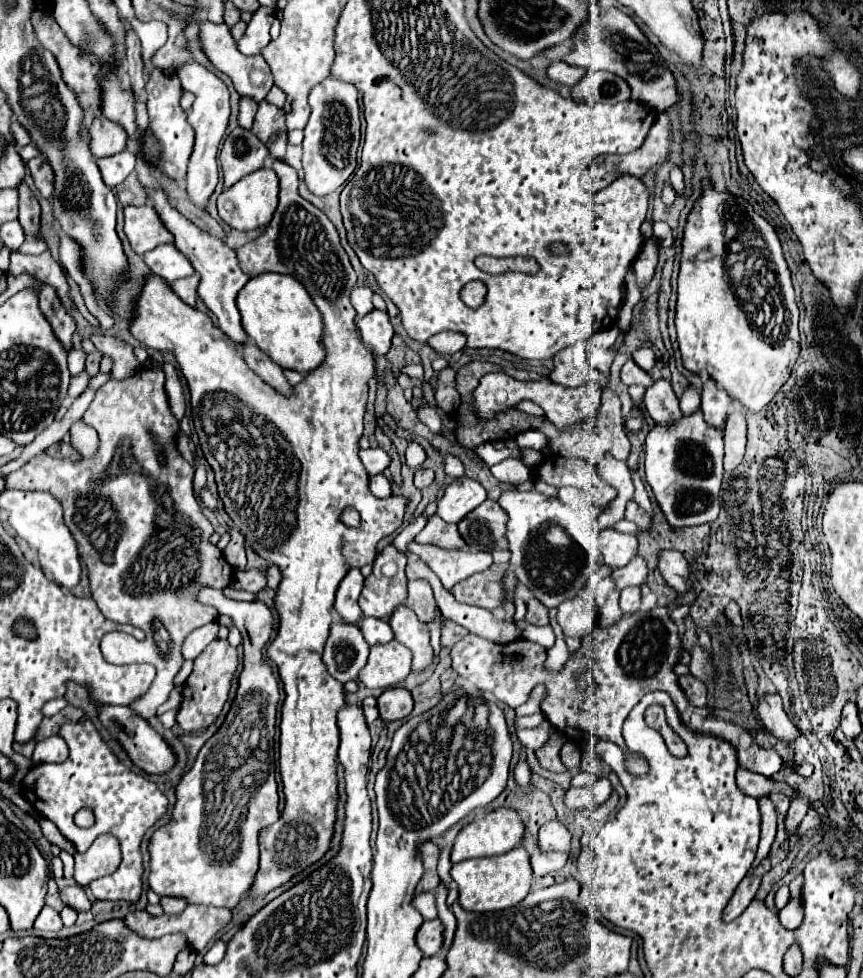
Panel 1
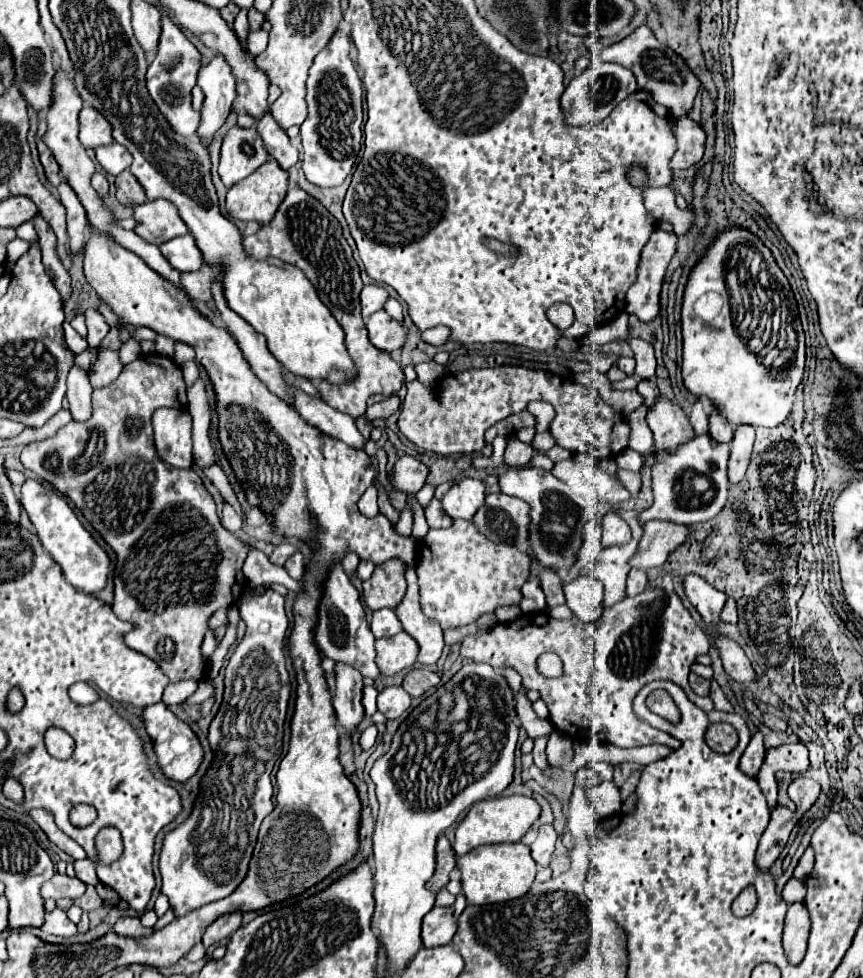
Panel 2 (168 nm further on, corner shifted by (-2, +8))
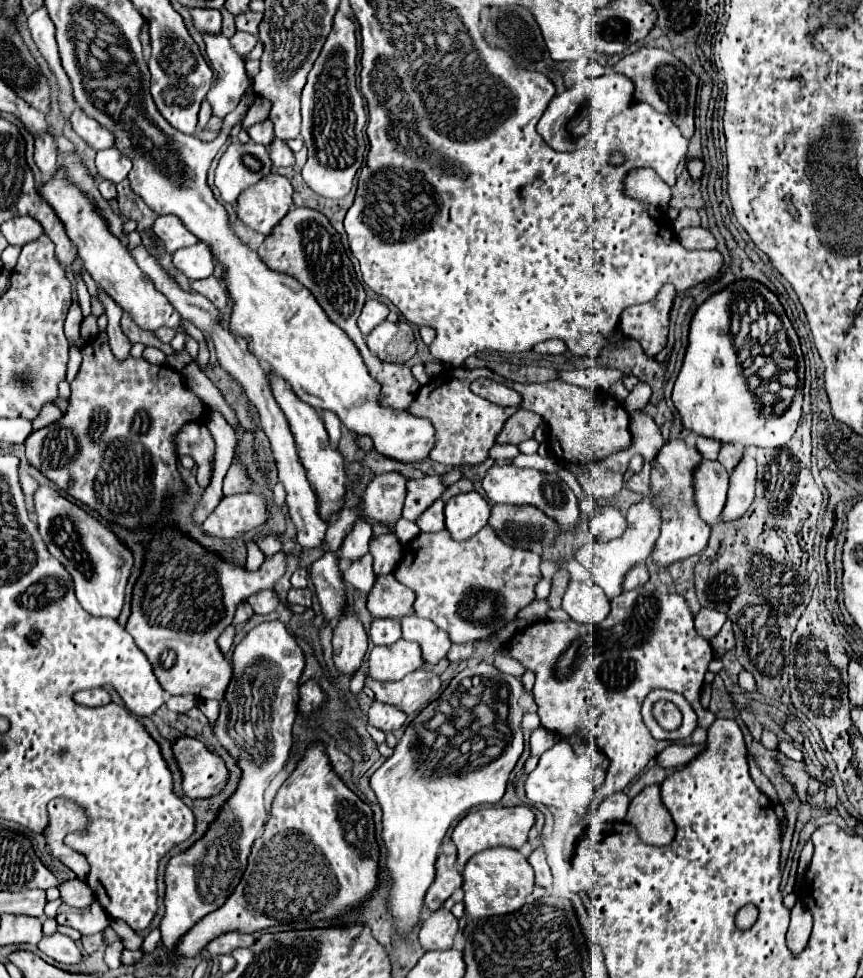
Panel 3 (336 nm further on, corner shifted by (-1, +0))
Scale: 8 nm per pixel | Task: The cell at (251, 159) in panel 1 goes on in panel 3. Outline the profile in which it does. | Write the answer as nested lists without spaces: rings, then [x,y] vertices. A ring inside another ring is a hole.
[[[232,141],[216,167],[216,187],[226,203],[236,205],[238,195],[246,187],[256,185],[262,177],[266,177],[270,169],[272,161],[266,147],[254,141]]]

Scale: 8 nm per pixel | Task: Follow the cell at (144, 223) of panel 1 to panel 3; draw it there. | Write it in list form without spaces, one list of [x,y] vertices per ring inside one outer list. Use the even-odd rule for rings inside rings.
[[[174,215],[158,217],[154,223],[154,233],[166,243],[166,251],[170,253],[174,253],[180,247],[190,247],[198,243],[198,237],[194,237]]]

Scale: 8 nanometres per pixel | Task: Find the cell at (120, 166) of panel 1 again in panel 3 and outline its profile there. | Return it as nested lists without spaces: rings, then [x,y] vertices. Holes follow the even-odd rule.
[[[110,147],[110,149],[98,151],[96,167],[104,179],[108,179],[112,183],[120,183],[128,177],[128,173],[132,169],[132,161],[130,161],[130,157],[122,155],[116,147]]]

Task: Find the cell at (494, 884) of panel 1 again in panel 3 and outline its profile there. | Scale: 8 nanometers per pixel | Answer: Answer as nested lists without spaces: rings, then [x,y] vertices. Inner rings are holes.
[[[492,847],[476,853],[466,863],[462,877],[464,877],[462,889],[464,889],[466,913],[478,919],[518,911],[534,889],[534,871],[530,863],[518,849],[510,847]]]

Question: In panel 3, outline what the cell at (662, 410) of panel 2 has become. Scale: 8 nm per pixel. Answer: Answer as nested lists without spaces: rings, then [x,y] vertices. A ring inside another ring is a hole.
[[[672,439],[666,441],[666,445],[660,449],[658,457],[652,463],[652,477],[650,477],[652,501],[662,513],[662,531],[656,541],[656,551],[652,553],[656,565],[668,567],[674,561],[698,555],[700,551],[706,549],[706,541],[710,537],[710,525],[702,521],[698,515],[694,501],[694,485],[692,485],[692,477],[700,461],[702,455],[694,447],[688,447],[682,439]]]

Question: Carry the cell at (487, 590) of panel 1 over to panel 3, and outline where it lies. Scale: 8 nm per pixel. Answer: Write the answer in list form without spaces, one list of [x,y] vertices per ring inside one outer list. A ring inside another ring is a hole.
[[[490,525],[468,541],[454,541],[444,529],[438,533],[420,533],[414,541],[406,543],[406,553],[394,575],[416,593],[414,611],[418,617],[434,621],[450,635],[452,643],[470,643],[494,635],[498,629],[506,627],[508,621],[512,623],[520,609],[534,601],[534,587],[540,581],[540,555],[506,545],[500,537],[496,537]]]

